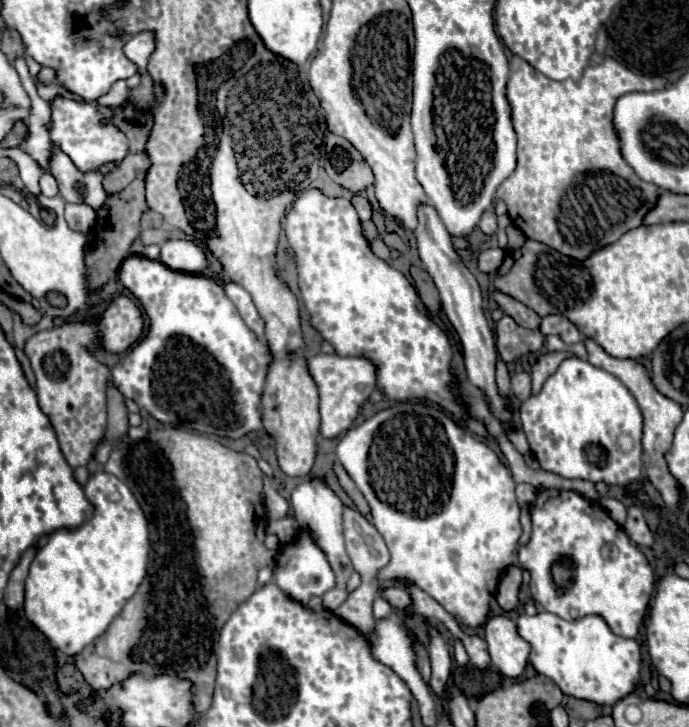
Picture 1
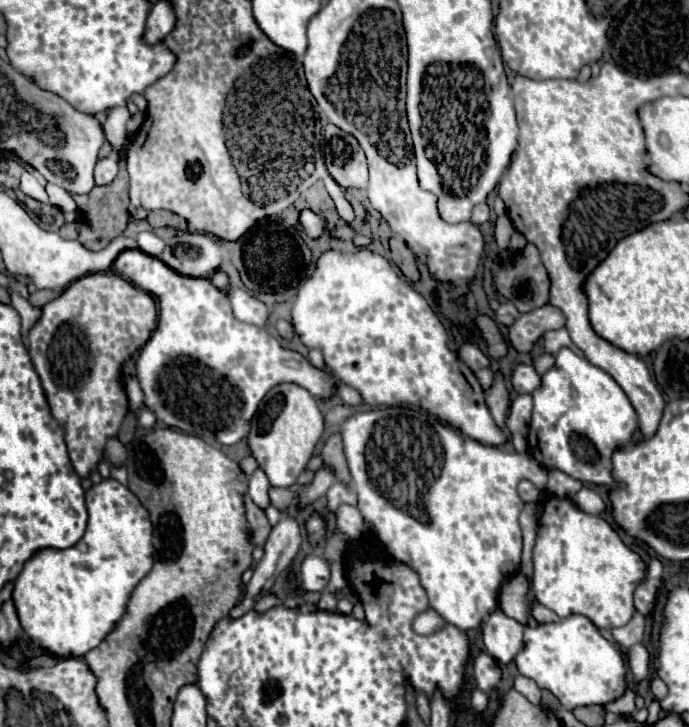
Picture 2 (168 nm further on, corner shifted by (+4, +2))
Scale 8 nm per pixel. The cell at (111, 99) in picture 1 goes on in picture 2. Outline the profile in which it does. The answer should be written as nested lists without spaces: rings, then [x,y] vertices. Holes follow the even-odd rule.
[[[116,106],[112,110],[104,110],[104,114],[106,114],[104,134],[106,134],[108,142],[112,144],[114,152],[116,150],[122,150],[124,144],[126,144],[126,136],[128,136],[126,122],[130,118],[130,112],[128,112],[126,106]]]

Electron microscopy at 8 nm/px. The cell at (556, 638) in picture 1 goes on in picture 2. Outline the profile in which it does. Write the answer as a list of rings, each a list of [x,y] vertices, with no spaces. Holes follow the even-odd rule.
[[[568,616],[560,622],[524,626],[526,648],[514,658],[518,672],[532,678],[538,688],[550,690],[566,710],[590,704],[608,704],[626,690],[622,654],[600,634],[586,616]]]

